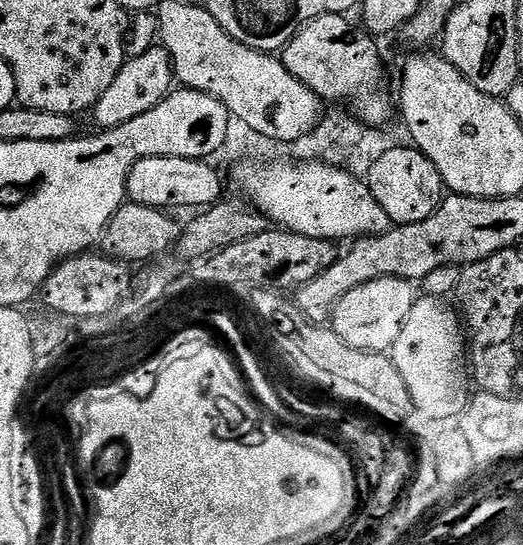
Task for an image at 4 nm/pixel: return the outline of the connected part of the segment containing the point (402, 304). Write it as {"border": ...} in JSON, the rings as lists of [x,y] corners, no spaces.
{"border":[[[378,277],[368,284],[362,284],[358,288],[353,288],[342,300],[338,301],[337,307],[331,313],[330,325],[334,333],[340,335],[342,342],[356,350],[368,350],[370,353],[389,352],[400,335],[403,323],[410,314],[411,307],[414,306],[416,293],[413,293],[413,284],[398,277]]]}

